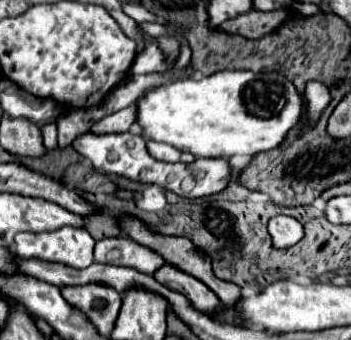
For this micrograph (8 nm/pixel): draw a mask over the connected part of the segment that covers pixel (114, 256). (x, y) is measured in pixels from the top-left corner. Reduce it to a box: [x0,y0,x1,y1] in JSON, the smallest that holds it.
[95,235,165,275]

